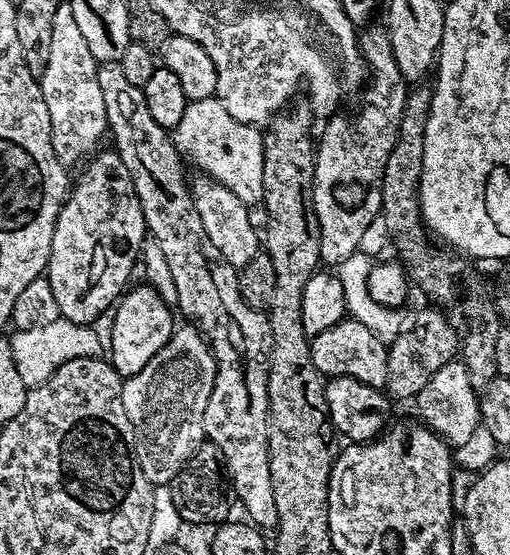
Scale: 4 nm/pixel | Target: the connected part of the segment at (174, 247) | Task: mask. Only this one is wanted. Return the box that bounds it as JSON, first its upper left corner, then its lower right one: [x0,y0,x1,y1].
[97,62,278,528]

